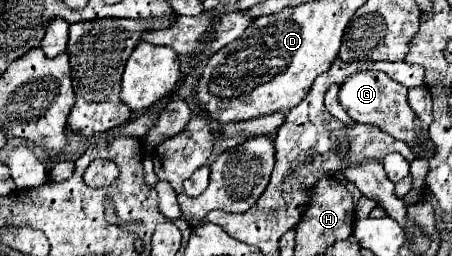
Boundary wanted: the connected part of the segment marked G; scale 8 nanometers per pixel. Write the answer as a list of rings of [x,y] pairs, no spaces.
[[[364,70],[358,72],[354,76],[350,76],[342,86],[340,86],[340,104],[344,106],[344,110],[348,112],[348,116],[354,122],[360,124],[374,124],[380,130],[392,134],[396,140],[406,142],[412,148],[420,148],[420,140],[416,136],[414,130],[414,120],[416,114],[414,110],[408,106],[408,88],[394,82],[390,76],[386,76],[384,72],[374,72],[374,70]]]

